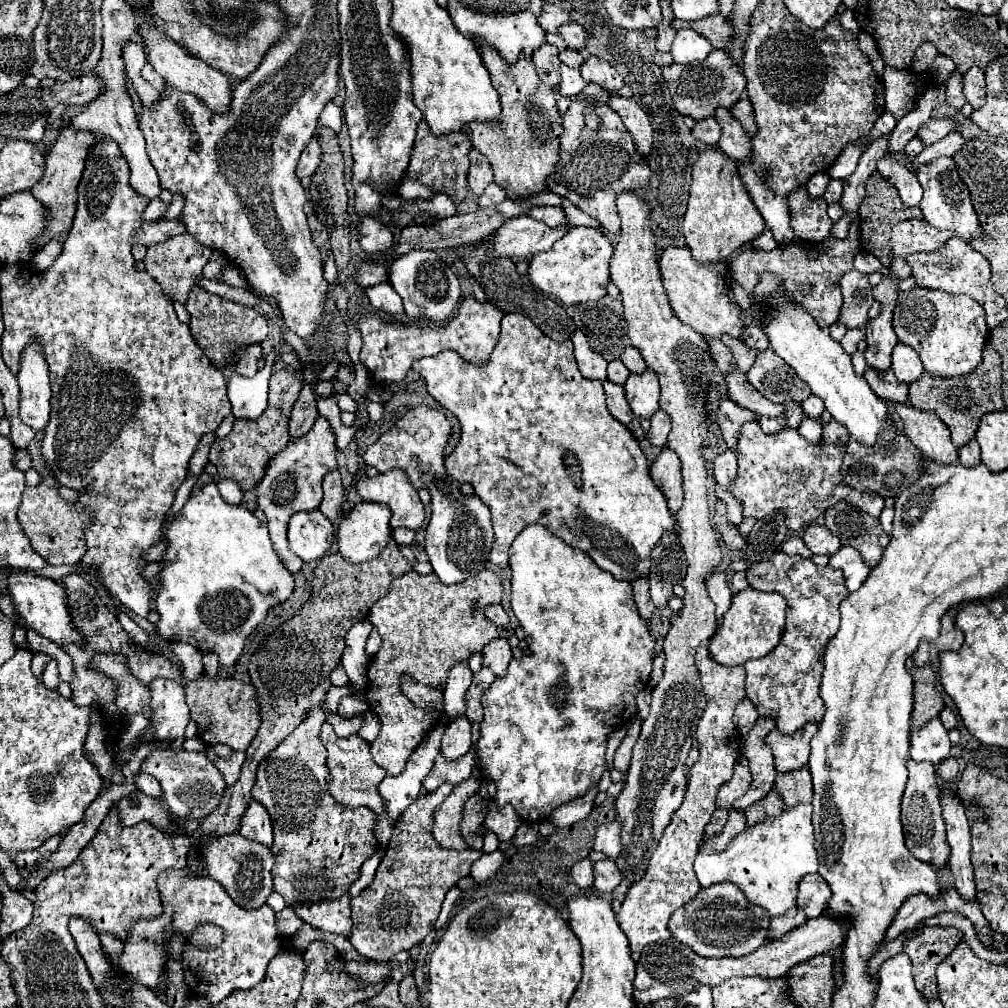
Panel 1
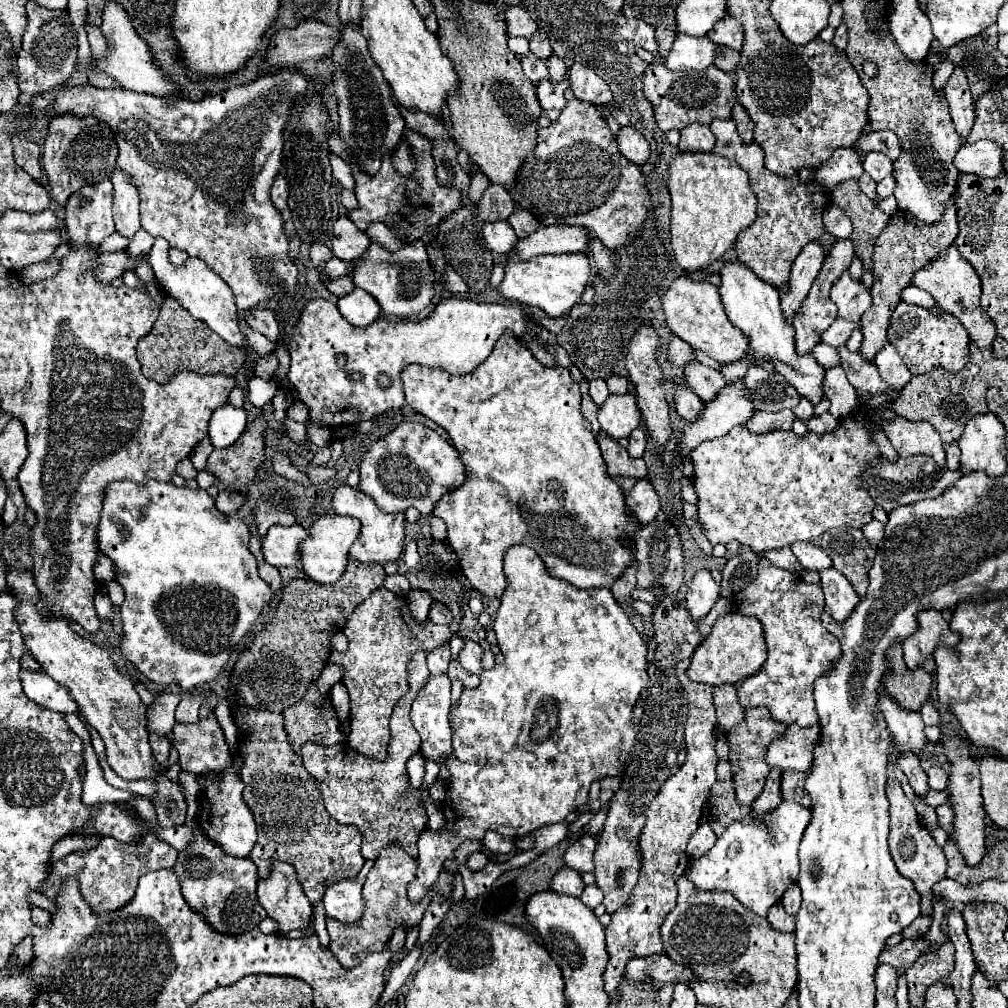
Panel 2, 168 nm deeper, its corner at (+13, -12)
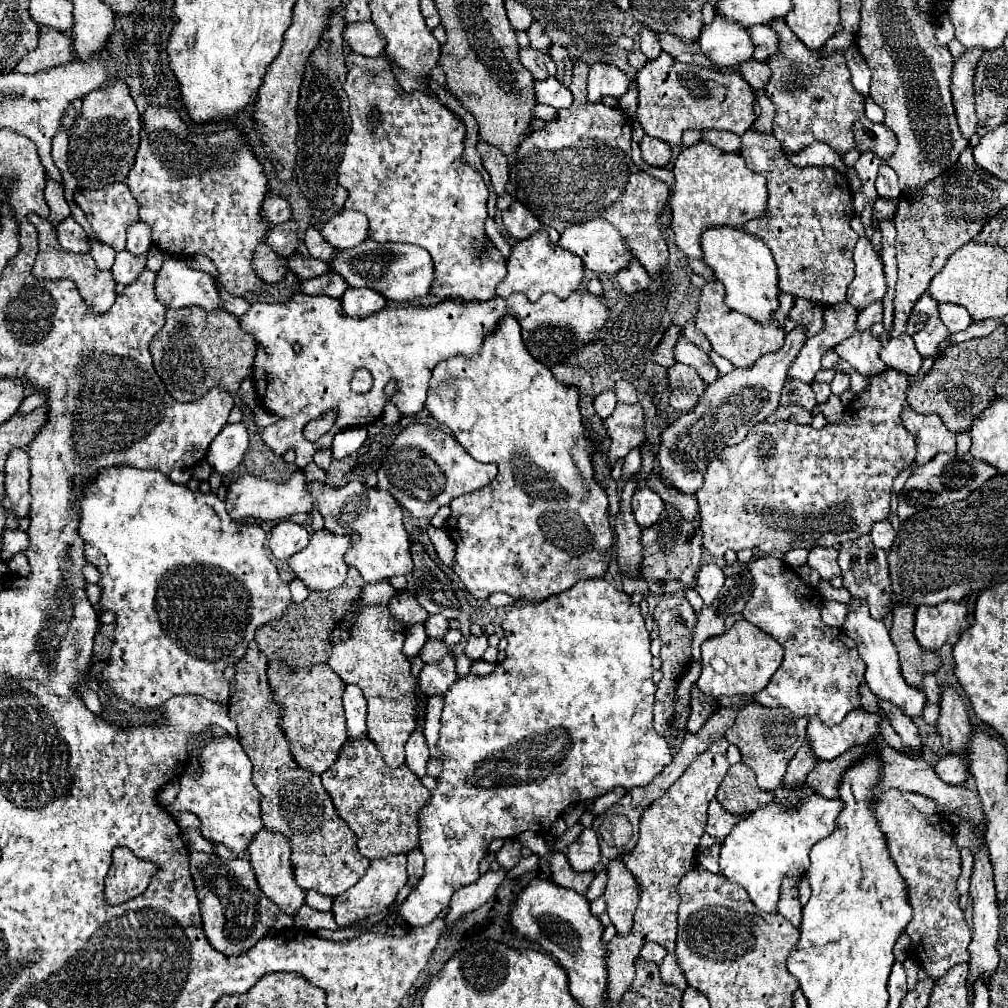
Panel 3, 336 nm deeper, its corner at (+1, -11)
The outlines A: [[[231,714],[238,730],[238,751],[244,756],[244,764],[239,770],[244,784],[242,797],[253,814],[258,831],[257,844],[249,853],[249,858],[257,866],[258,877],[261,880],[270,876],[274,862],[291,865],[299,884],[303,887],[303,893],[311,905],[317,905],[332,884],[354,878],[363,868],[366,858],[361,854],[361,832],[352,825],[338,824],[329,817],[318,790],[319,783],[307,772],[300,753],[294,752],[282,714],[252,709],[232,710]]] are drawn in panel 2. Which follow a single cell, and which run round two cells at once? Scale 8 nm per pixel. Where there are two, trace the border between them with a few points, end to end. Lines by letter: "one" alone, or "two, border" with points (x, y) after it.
A: one

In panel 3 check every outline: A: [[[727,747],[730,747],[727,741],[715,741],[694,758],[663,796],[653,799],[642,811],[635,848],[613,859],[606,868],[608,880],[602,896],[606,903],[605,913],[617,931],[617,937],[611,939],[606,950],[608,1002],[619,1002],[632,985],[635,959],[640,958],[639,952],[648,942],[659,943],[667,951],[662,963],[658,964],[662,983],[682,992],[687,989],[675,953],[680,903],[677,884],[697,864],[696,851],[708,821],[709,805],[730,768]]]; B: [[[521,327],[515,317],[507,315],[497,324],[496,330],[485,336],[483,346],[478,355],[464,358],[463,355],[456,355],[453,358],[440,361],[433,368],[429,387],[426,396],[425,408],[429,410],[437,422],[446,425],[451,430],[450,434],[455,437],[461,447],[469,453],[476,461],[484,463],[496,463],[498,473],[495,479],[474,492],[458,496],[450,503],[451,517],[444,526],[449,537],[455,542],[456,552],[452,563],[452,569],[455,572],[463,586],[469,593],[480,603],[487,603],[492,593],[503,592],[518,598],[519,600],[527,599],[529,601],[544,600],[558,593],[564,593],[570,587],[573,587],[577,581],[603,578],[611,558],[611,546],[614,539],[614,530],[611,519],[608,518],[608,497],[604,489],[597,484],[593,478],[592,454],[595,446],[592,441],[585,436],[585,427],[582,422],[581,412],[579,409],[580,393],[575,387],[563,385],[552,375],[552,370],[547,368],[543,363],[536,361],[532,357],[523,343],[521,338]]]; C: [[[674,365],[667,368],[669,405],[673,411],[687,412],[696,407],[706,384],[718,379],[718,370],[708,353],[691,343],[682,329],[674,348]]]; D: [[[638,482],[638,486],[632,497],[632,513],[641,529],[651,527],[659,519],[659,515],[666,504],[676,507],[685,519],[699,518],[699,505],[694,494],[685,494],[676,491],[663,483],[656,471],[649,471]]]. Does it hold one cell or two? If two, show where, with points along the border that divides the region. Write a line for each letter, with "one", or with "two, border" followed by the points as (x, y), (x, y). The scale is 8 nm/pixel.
A: two, border (622, 856), (622, 863), (636, 881), (638, 895), (630, 931), (624, 936), (617, 937)
B: one
C: two, border (676, 362), (683, 362), (690, 366), (705, 384)
D: two, border (644, 478), (652, 490), (666, 503)

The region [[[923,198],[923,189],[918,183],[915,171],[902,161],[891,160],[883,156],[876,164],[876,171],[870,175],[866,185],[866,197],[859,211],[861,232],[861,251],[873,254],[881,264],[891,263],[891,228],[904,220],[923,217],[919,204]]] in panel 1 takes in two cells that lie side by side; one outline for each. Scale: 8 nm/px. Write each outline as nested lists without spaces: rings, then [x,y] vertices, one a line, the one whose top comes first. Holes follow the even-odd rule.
[[[883,156],[876,164],[876,171],[898,190],[901,202],[909,207],[919,207],[923,198],[923,189],[913,169],[904,165],[902,161]]]
[[[878,171],[870,175],[866,185],[866,197],[859,211],[859,227],[861,232],[861,251],[873,254],[881,264],[891,263],[890,233],[891,228],[904,220],[923,217],[920,207],[909,207],[900,201],[898,190],[886,182]]]

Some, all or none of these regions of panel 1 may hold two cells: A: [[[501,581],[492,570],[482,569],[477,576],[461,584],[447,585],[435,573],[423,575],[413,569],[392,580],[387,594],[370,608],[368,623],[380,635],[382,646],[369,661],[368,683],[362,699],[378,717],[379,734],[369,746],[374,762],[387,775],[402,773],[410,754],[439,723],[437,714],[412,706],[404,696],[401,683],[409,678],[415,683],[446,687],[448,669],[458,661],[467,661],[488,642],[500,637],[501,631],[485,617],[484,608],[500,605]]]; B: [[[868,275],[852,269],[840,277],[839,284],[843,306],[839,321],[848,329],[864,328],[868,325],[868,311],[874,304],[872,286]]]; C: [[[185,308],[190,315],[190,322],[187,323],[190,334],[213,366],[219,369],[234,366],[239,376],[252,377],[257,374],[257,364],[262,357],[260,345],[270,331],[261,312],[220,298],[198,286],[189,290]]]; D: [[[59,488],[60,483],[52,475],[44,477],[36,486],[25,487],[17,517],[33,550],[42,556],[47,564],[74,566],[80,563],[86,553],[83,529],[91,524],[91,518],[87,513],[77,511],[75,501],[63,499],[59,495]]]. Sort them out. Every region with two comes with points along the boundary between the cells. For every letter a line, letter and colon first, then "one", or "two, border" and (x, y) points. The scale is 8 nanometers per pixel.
A: one
B: one
C: two, border (259, 345), (252, 343), (238, 357), (234, 365)
D: one

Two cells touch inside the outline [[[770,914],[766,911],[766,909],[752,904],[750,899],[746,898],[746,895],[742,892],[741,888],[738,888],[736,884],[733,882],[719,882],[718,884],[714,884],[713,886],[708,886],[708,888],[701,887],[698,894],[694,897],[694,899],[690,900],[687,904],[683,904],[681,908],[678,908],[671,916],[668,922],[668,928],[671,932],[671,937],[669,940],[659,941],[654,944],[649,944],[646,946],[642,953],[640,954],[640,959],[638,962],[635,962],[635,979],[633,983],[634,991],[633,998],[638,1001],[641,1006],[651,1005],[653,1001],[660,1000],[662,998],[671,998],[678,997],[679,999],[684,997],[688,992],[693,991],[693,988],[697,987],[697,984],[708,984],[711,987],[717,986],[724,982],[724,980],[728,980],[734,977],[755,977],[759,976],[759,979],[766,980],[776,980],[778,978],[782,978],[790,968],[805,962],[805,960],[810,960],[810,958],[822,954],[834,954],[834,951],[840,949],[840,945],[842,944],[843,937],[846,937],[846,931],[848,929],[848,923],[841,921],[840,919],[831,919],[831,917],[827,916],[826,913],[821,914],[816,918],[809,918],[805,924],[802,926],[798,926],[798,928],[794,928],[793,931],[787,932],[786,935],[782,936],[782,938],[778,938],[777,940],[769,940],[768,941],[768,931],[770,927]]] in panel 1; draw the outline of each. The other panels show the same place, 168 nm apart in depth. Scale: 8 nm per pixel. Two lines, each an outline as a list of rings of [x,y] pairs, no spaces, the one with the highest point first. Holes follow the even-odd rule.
[[[719,882],[708,888],[701,887],[694,899],[683,904],[671,916],[668,928],[671,937],[705,957],[745,956],[755,952],[768,941],[770,914],[752,904],[733,882]]]
[[[823,913],[816,918],[809,918],[805,924],[798,926],[798,928],[794,928],[793,931],[787,932],[782,938],[769,940],[758,947],[755,952],[745,954],[745,956],[740,956],[738,958],[698,956],[691,948],[688,948],[685,944],[678,943],[678,940],[675,940],[674,937],[670,937],[669,940],[649,944],[649,946],[646,946],[642,950],[640,959],[638,962],[635,962],[633,998],[636,999],[641,1006],[644,1006],[651,1005],[653,1001],[662,998],[678,997],[680,999],[684,997],[685,994],[688,994],[688,992],[693,991],[693,988],[697,987],[697,984],[708,984],[714,987],[724,982],[724,980],[734,977],[759,976],[759,979],[776,980],[788,973],[790,968],[805,962],[805,960],[810,960],[810,958],[822,954],[834,954],[834,951],[840,949],[843,937],[846,937],[847,929],[848,923],[840,919],[831,919],[826,913]]]

